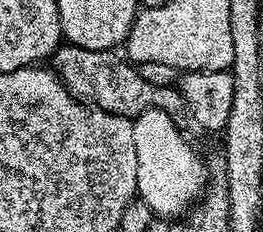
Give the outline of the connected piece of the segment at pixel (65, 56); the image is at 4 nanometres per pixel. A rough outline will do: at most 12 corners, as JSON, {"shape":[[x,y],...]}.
{"shape":[[66,43],[52,70],[79,103],[113,115],[164,109],[195,130],[177,86],[146,83],[114,51]]}

